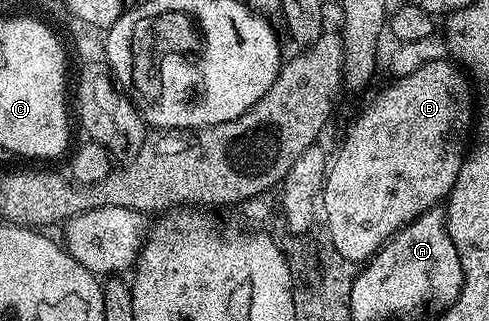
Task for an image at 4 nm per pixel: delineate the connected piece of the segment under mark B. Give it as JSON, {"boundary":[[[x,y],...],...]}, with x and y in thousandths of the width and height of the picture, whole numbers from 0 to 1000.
{"boundary":[[[920,184],[877,193],[861,206],[861,218],[845,218],[845,231],[814,240],[800,259],[808,262],[796,265],[728,368],[693,480],[675,502],[669,555],[661,564],[656,673],[669,682],[675,769],[689,779],[699,810],[757,810],[804,726],[818,723],[838,685],[851,685],[861,664],[912,626],[935,567],[967,411],[967,274],[957,240]]]}

